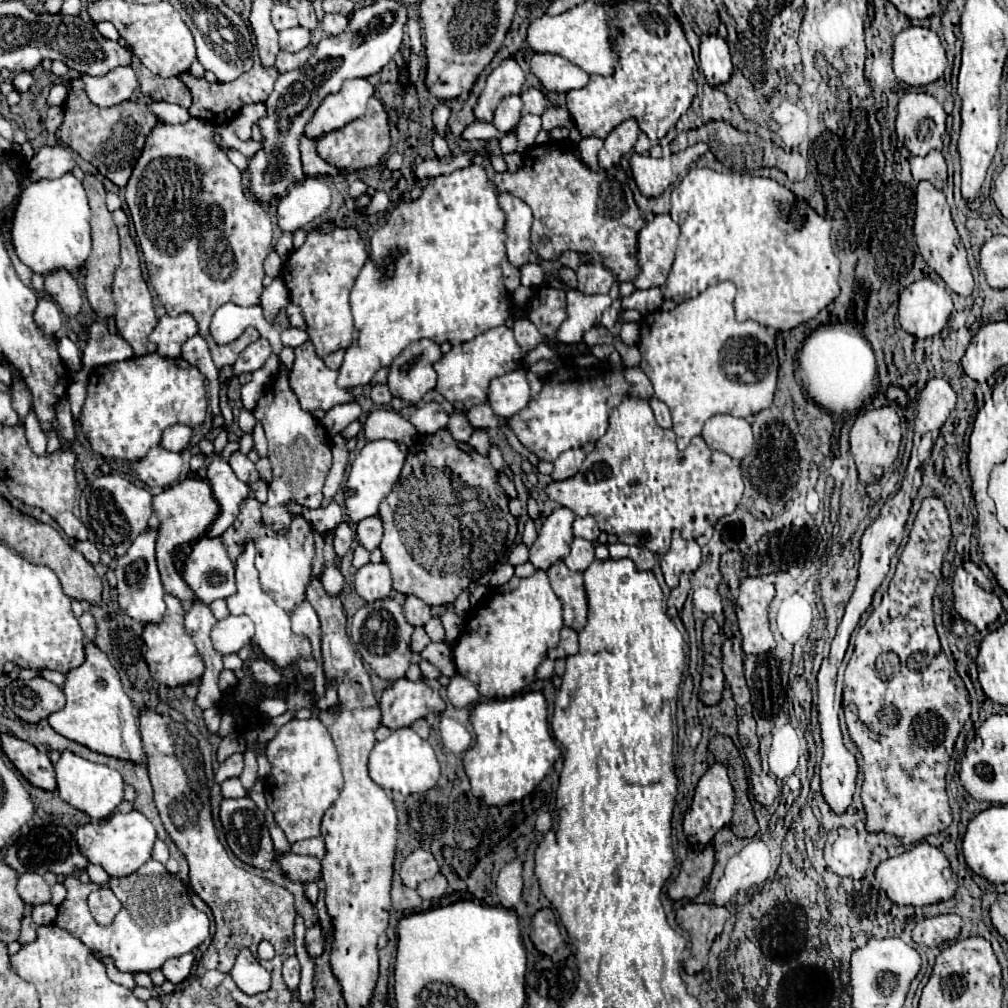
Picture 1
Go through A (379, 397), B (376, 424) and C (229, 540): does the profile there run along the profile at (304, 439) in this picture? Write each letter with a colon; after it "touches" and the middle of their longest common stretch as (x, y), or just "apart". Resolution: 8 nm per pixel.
A: apart
B: apart
C: touches (271, 524)

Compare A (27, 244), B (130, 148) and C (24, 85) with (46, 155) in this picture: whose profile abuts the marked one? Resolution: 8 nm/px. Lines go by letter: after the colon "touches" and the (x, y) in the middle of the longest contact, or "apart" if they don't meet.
A: touches (49, 178)
B: touches (68, 148)
C: apart

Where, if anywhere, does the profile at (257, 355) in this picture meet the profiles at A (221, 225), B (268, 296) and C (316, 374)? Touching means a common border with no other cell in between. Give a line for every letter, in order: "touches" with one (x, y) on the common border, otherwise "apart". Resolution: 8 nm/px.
A: touches (244, 348)
B: apart
C: apart

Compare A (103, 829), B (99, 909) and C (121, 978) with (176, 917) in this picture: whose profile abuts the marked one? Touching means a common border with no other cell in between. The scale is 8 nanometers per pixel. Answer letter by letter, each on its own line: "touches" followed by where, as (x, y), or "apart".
A: touches (131, 873)
B: touches (90, 911)
C: touches (114, 964)

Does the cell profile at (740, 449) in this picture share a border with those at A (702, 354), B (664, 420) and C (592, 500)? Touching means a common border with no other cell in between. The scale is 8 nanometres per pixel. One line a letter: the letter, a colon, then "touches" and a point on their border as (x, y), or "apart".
A: touches (723, 413)
B: apart
C: touches (717, 450)

